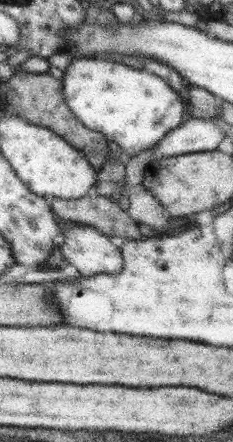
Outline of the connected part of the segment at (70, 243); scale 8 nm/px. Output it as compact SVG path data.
M71 224L68 229L61 231L58 237L58 247L68 264L74 266L80 276L94 274L117 274L124 265L120 248L115 247L105 234L99 234L90 226Z

